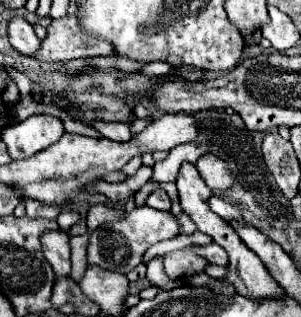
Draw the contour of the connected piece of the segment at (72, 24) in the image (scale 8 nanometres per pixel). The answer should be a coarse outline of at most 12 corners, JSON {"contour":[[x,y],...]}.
{"contour":[[79,16],[49,24],[37,60],[59,62],[111,54],[87,36]]}

